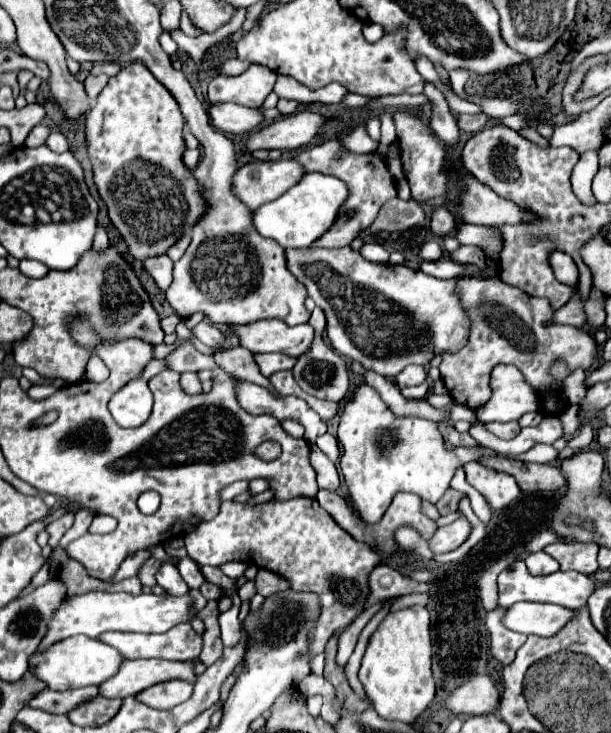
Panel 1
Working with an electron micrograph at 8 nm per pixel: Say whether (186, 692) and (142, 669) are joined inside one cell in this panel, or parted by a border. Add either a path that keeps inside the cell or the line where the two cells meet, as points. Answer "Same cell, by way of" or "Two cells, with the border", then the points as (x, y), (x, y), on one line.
Two cells, with the border (136, 697), (136, 694), (143, 692), (146, 688), (152, 687), (154, 684), (164, 683), (166, 680), (180, 679), (193, 683)

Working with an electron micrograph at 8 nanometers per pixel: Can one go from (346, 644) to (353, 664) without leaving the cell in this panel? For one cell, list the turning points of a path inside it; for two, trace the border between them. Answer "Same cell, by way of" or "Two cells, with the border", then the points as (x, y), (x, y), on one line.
Two cells, with the border (345, 669), (364, 626), (382, 608)

